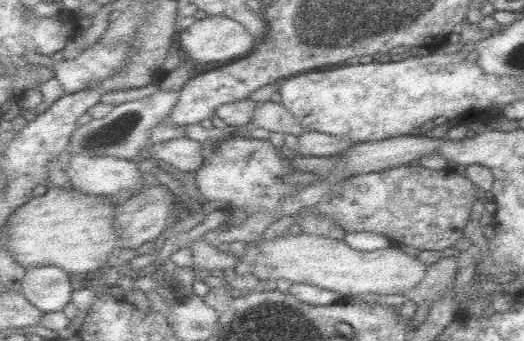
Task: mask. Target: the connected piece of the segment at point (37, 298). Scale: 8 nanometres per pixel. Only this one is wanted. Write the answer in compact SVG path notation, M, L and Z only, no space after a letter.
M54 265L26 270L21 293L34 308L44 313L63 311L72 301L74 276Z

